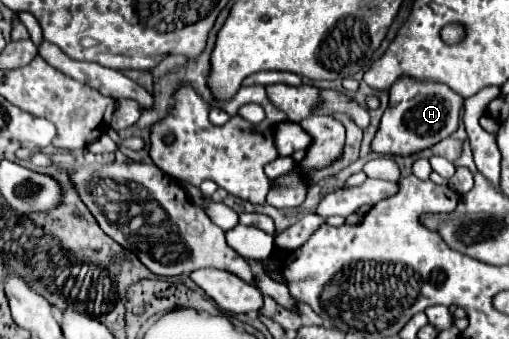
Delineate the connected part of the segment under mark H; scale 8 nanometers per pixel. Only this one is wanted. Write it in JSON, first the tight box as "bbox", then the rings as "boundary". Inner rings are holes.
{"bbox":[371,76,463,156],"boundary":[[[401,76],[389,90],[389,106],[381,118],[379,130],[371,142],[371,152],[381,156],[411,156],[449,138],[459,128],[463,98],[445,84],[431,84]]]}

